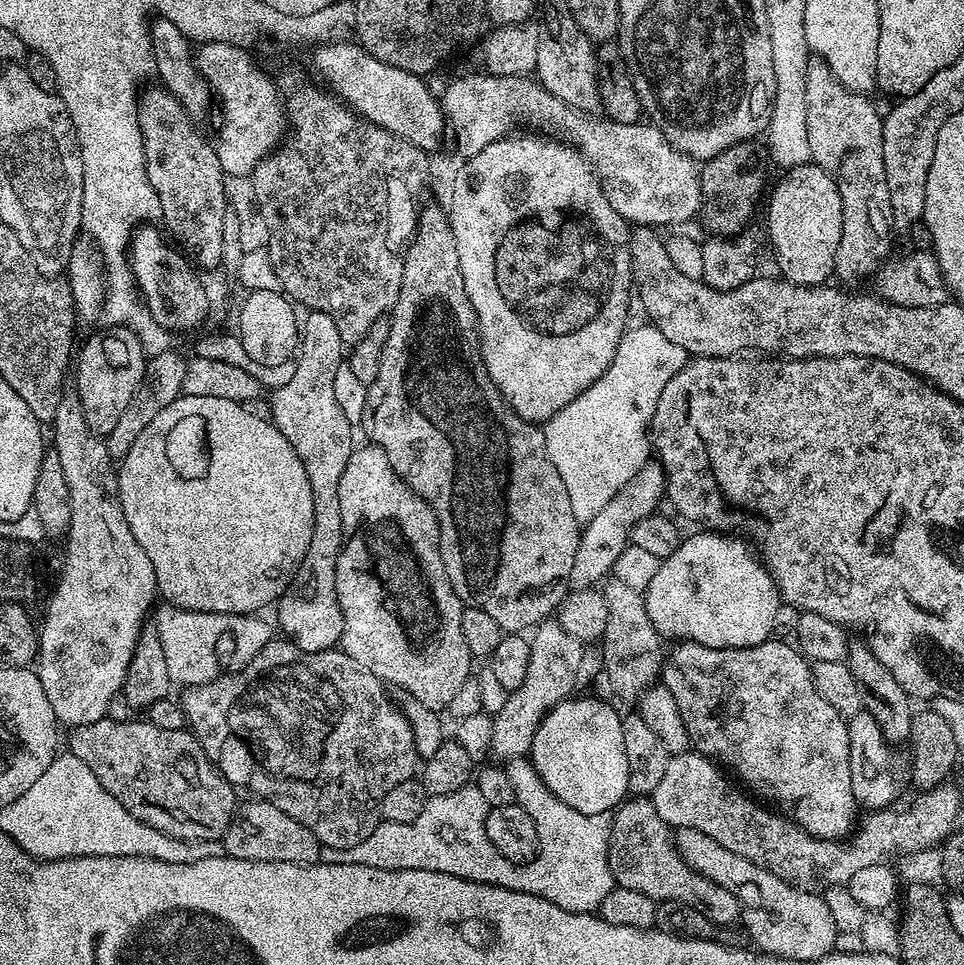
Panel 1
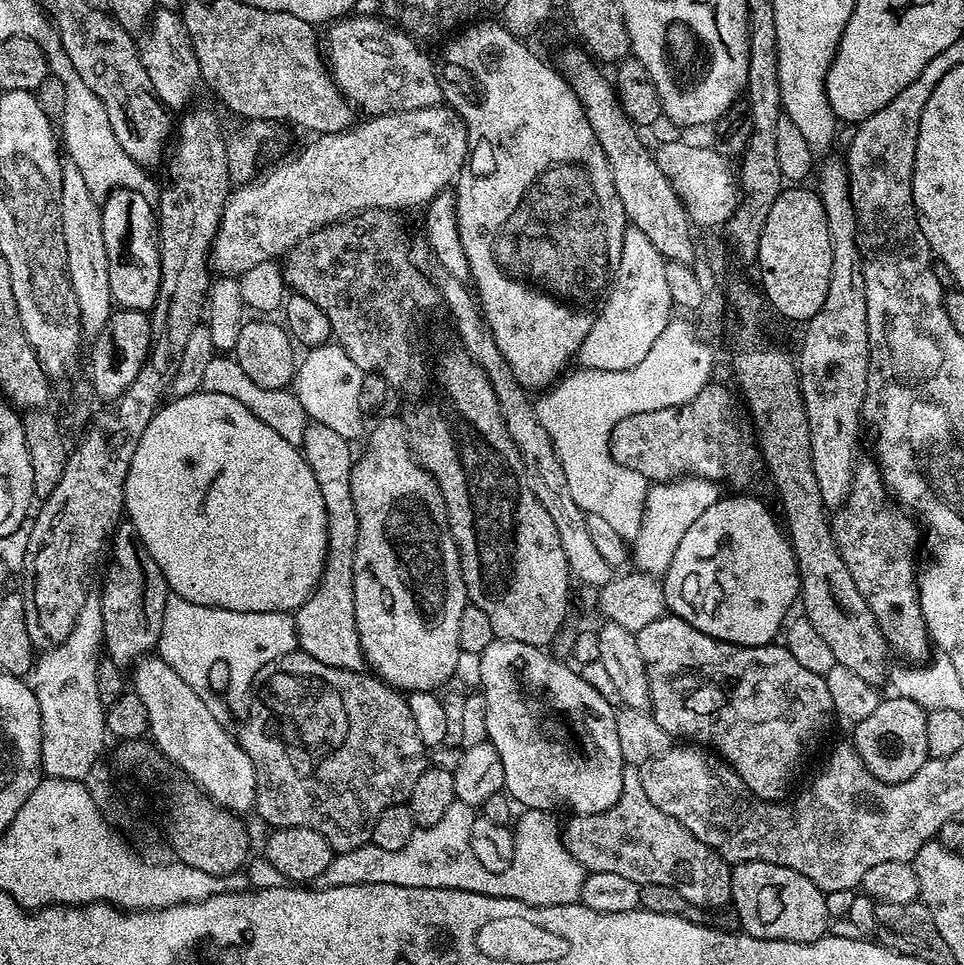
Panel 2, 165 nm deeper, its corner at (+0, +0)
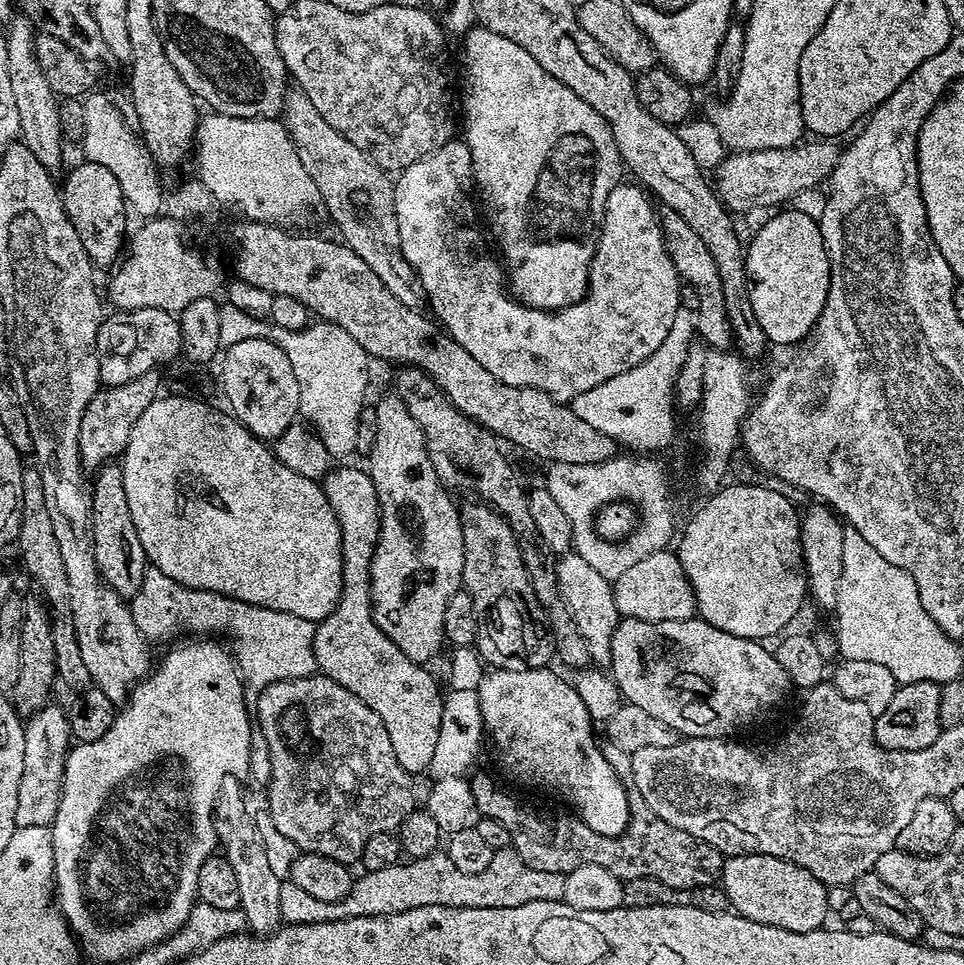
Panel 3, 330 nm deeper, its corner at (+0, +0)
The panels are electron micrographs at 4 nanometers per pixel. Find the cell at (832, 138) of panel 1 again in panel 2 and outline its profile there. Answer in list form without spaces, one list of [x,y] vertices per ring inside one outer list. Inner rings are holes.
[[[828,158],[819,165],[820,188],[818,195],[826,210],[830,230],[830,250],[832,251],[832,273],[830,286],[826,290],[826,302],[822,310],[807,321],[804,341],[798,352],[798,371],[800,373],[800,393],[804,399],[804,409],[810,430],[810,454],[814,466],[814,478],[818,478],[818,490],[822,494],[825,509],[835,510],[844,507],[852,489],[852,474],[858,463],[856,443],[860,440],[862,409],[866,394],[868,377],[868,331],[866,330],[866,286],[864,270],[860,267],[860,241],[856,222],[856,208],[852,204],[852,192],[848,188],[848,169],[845,161]]]

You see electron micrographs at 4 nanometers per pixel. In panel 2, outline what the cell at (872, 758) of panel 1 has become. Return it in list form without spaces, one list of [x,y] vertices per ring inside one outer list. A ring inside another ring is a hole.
[[[895,694],[889,697],[889,700],[888,697],[881,699],[874,714],[855,724],[851,729],[850,743],[862,758],[866,770],[874,774],[874,778],[887,784],[897,784],[906,782],[906,778],[914,778],[914,774],[918,774],[918,770],[922,770],[922,766],[930,759],[926,750],[928,712],[922,706],[918,706],[916,700]]]

